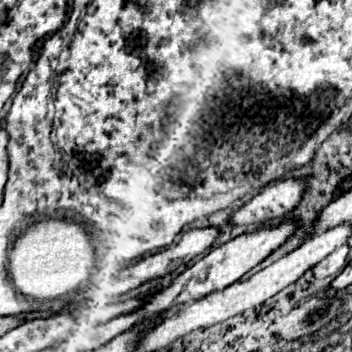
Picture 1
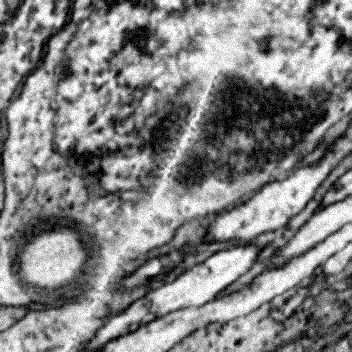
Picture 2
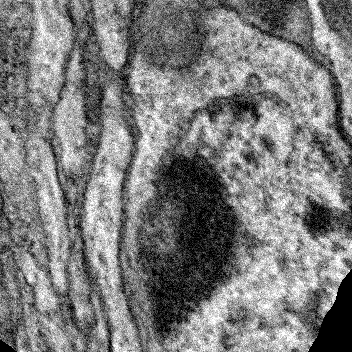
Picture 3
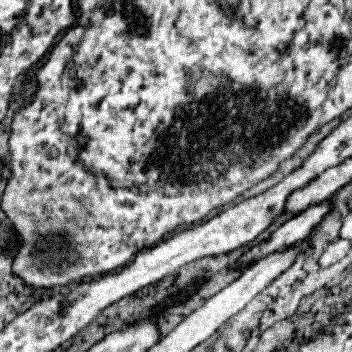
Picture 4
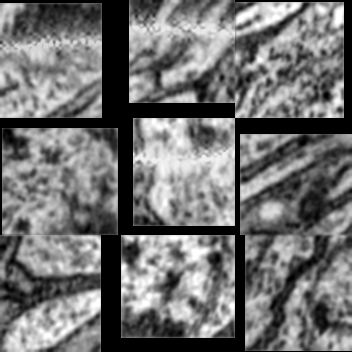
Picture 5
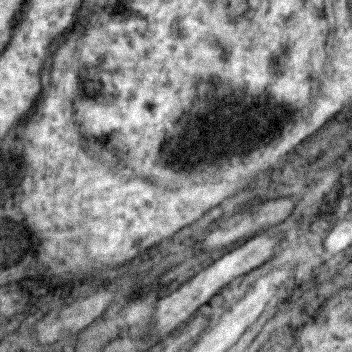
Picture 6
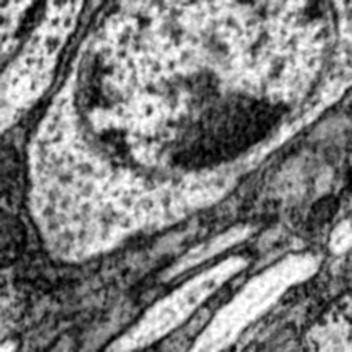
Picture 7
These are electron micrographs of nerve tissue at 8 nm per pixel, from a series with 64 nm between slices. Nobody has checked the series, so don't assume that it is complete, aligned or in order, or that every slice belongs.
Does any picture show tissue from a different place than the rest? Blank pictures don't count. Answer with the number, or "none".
none

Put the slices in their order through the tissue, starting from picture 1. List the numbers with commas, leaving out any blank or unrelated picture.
1, 2, 3, 4, 5, 6, 7

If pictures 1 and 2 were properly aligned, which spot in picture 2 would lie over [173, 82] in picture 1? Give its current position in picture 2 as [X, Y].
[170, 78]

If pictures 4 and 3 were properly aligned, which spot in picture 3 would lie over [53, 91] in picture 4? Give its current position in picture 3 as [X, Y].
[304, 114]

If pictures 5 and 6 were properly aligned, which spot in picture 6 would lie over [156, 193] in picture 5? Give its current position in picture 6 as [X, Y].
[22, 199]

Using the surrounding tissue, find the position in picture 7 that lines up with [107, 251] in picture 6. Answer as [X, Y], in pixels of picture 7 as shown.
[104, 249]

